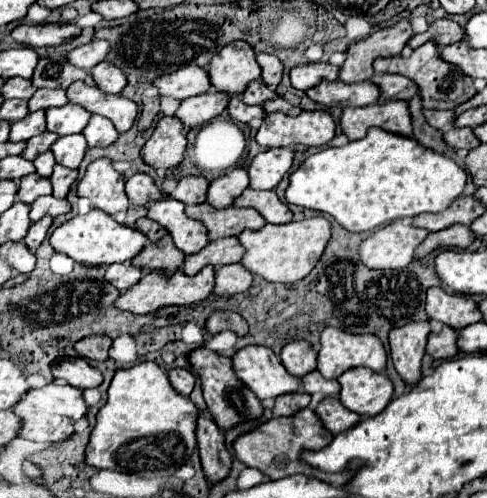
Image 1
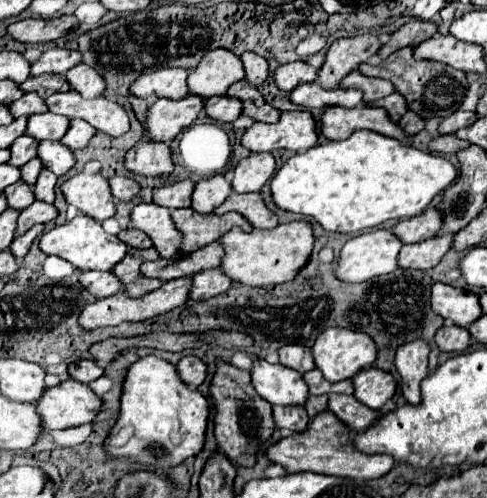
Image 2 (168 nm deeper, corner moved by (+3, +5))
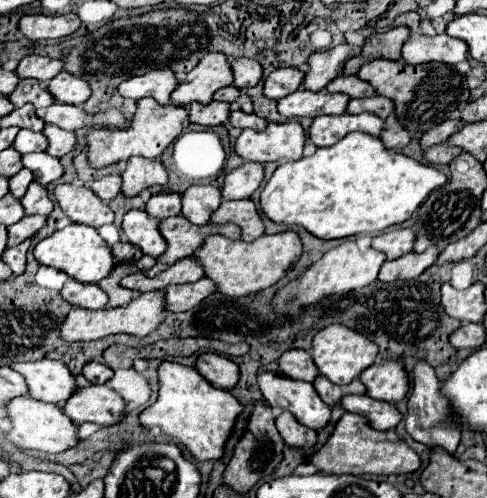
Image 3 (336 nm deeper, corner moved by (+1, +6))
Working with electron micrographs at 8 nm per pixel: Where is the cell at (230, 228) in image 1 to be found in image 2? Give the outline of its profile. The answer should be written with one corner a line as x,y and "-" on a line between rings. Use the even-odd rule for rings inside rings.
174,209
170,211
170,217
174,227
182,233
182,245
178,249
178,255
188,255
208,243
214,243
232,227
240,227
246,233
252,231
252,225
238,213
226,213
226,215
210,213
202,217
192,209

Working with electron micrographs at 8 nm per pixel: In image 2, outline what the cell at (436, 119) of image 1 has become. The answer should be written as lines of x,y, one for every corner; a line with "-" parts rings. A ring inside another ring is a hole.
406,111
406,113
400,117
398,125
402,127
402,131
404,131
408,137
414,137
416,133
420,133
420,131
424,129
426,121
422,121
422,119
420,119
416,113
410,113
410,111

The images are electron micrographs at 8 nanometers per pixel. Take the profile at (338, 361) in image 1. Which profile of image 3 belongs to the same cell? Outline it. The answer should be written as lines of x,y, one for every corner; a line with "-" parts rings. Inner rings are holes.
340,324
326,326
312,340
314,364
318,366
320,374
326,376
334,384
348,384
348,382
352,382
362,370
366,370
368,366
374,364
376,354
378,354
378,346
372,340
368,340
366,336
354,332
354,330
346,328
346,326
340,326

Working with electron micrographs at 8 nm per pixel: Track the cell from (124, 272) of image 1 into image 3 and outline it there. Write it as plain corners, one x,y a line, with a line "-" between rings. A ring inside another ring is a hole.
68,278
68,282
62,288
62,298
80,306
98,310
108,304
108,294
98,284
80,284
78,280

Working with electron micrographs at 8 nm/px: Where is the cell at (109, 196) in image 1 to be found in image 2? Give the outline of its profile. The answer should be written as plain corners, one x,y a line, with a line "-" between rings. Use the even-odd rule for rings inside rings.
78,173
64,181
60,189
68,205
74,205
80,213
96,221
110,219
116,213
114,199
110,197
110,185
106,185
106,179
100,173

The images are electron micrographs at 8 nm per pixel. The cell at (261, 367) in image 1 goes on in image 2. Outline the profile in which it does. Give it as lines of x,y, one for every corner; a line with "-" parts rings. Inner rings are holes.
264,359
252,365
252,385
254,389
272,405
306,405
308,385
302,375
284,365
272,365

